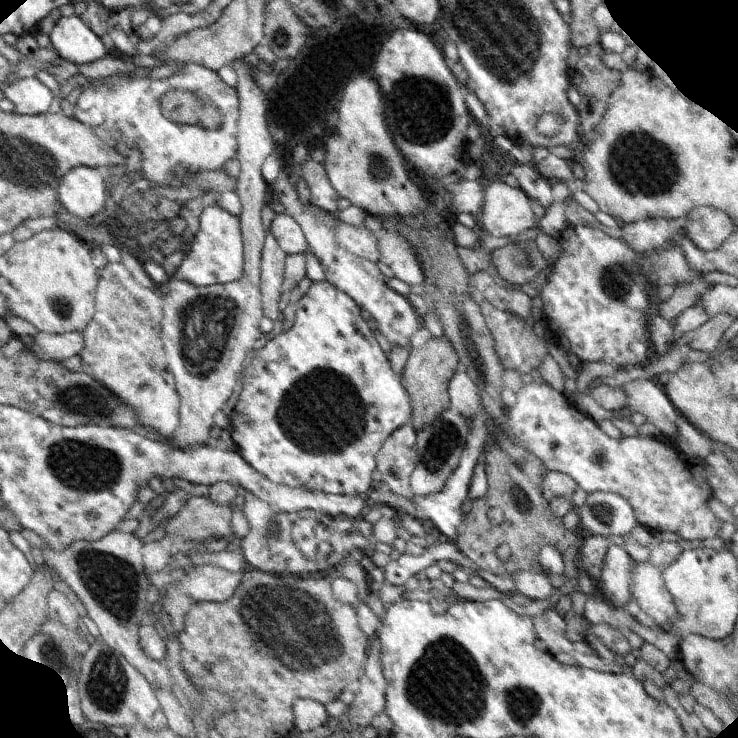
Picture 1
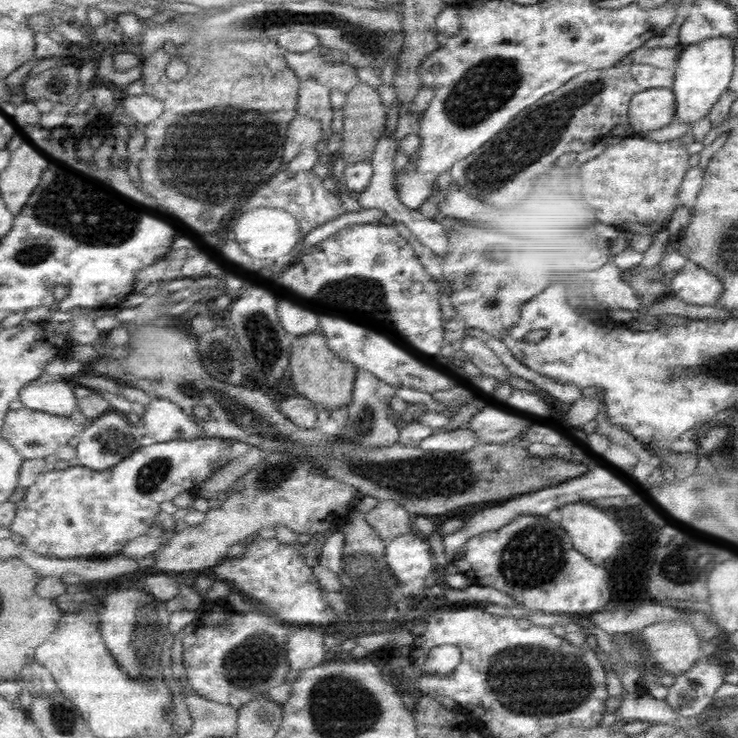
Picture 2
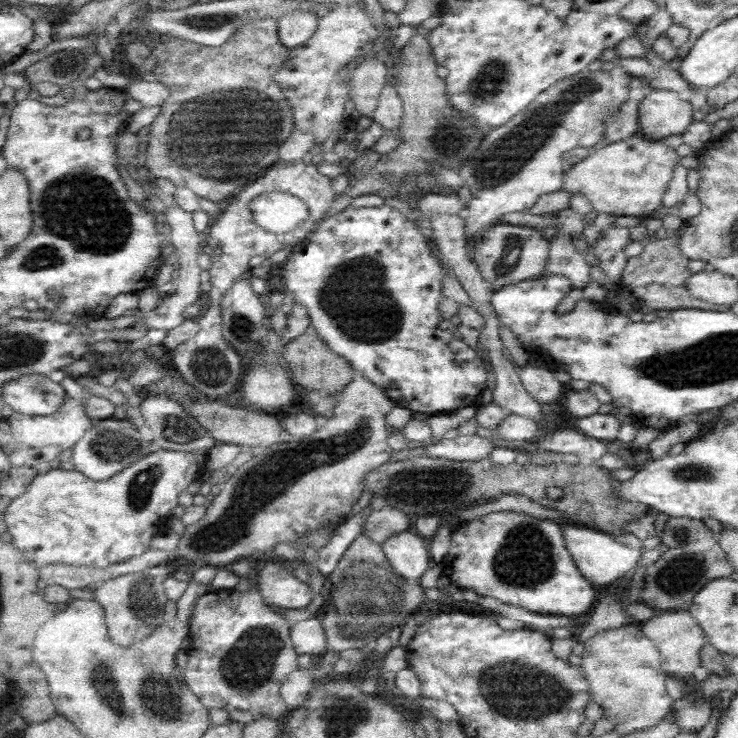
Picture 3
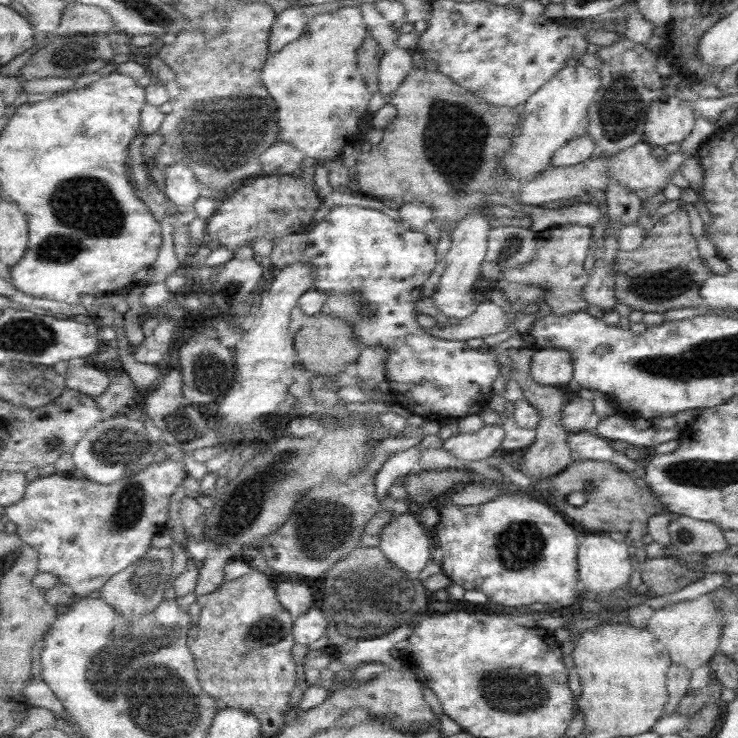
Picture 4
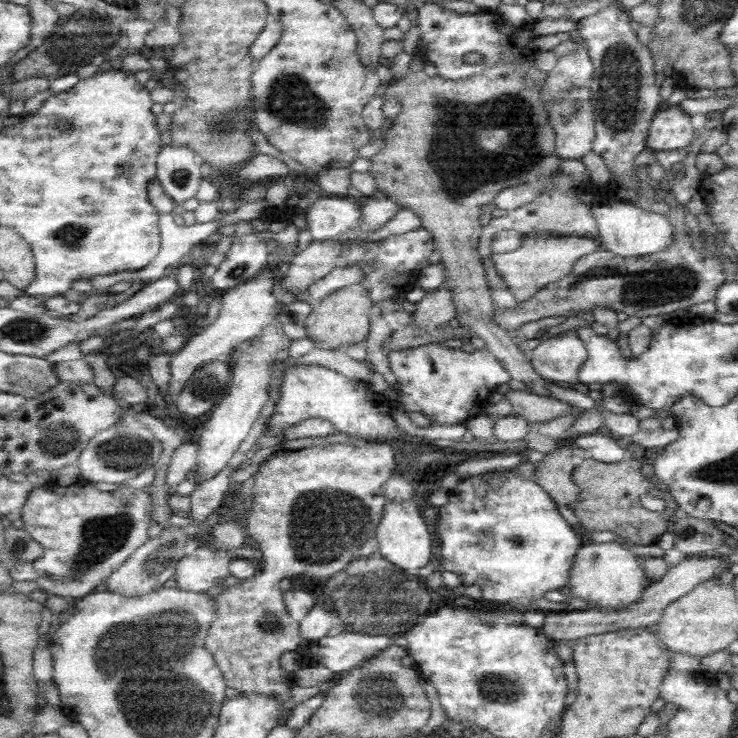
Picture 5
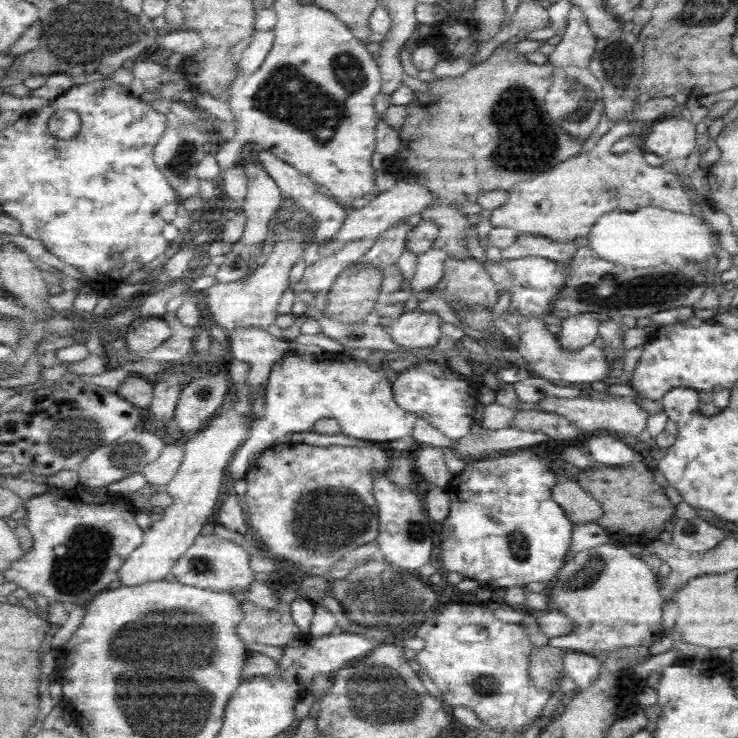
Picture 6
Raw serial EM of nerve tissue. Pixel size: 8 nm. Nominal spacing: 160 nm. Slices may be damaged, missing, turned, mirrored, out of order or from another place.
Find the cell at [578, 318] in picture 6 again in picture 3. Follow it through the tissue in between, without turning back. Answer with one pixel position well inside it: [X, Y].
[540, 383]

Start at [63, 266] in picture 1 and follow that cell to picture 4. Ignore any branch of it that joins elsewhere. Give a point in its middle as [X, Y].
[637, 167]

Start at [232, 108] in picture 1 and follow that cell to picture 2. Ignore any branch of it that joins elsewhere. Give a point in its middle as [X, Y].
[660, 384]

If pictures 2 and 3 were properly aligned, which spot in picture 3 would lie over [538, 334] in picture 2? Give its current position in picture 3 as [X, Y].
[545, 321]

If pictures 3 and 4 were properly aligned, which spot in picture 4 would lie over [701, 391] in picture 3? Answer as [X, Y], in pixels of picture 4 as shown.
[701, 391]

